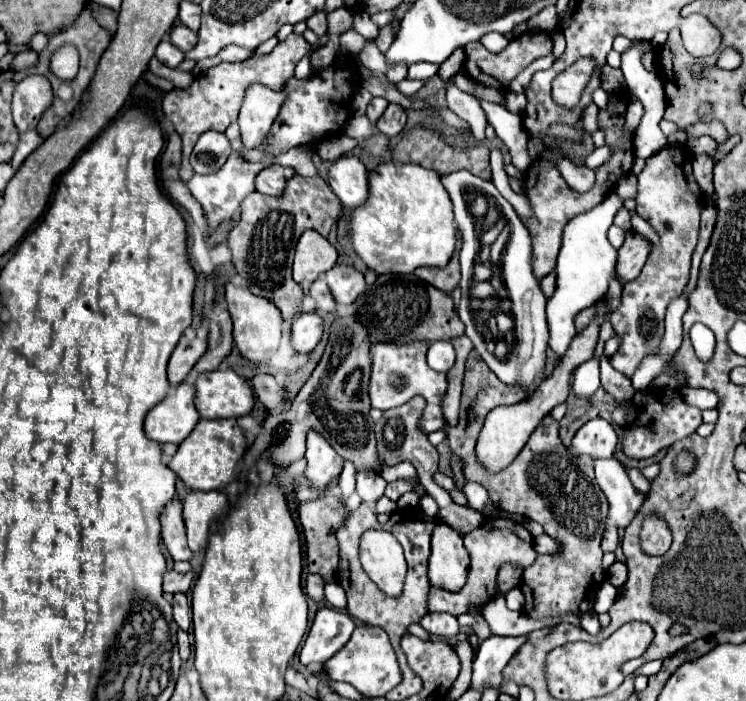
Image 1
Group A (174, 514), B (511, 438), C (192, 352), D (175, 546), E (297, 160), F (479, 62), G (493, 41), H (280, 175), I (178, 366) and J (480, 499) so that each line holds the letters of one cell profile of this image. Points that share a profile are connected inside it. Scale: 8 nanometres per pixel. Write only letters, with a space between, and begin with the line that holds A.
A D
B
C I
E
F
G
H
J

